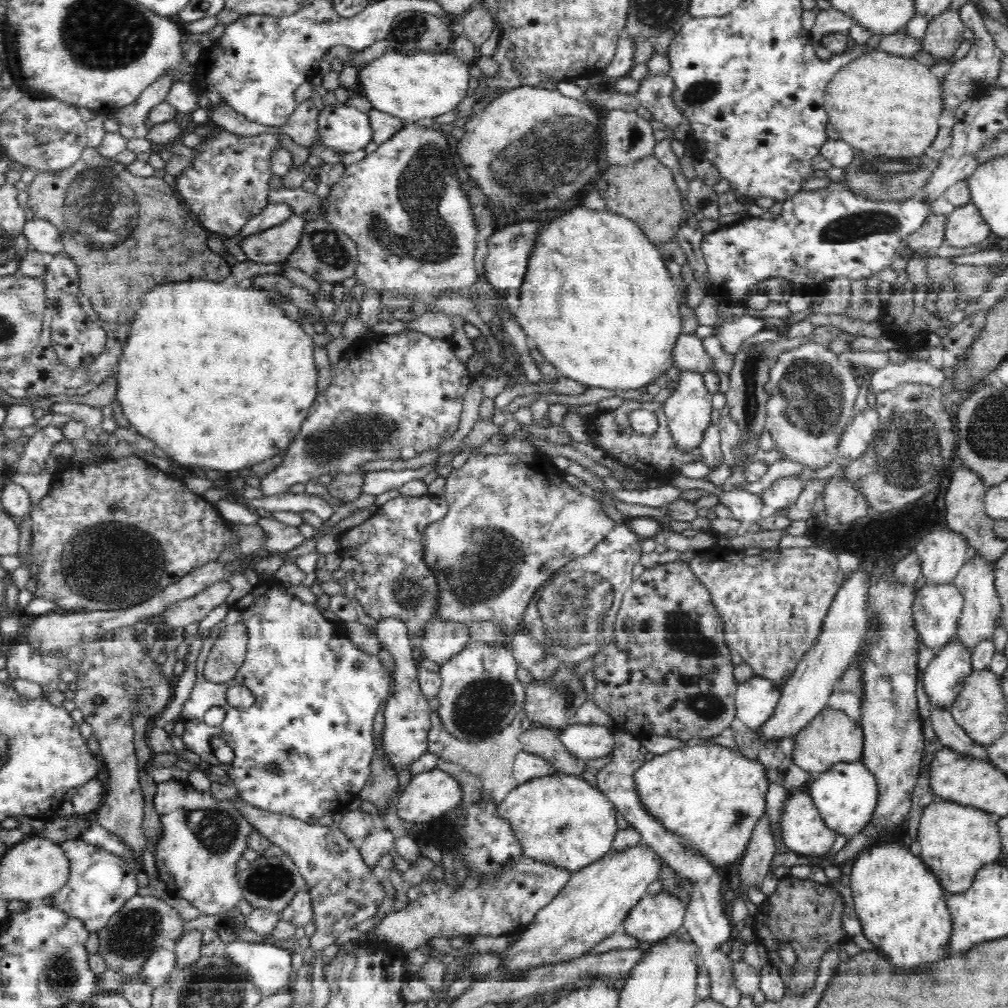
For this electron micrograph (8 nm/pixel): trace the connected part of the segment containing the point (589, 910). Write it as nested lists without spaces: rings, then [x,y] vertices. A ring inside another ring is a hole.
[[[640,843],[626,850],[610,850],[600,860],[596,860],[596,862],[572,873],[566,886],[558,892],[558,896],[554,896],[550,904],[546,904],[542,910],[536,912],[534,920],[528,924],[522,938],[516,940],[504,952],[506,970],[525,971],[529,968],[536,968],[536,966],[564,962],[564,960],[569,961],[572,958],[582,958],[584,952],[588,954],[588,950],[591,950],[592,946],[596,946],[604,938],[612,936],[616,932],[616,928],[624,922],[631,908],[634,908],[634,905],[638,904],[638,901],[648,894],[646,888],[658,880],[660,870],[662,870],[662,862],[663,860],[652,847]]]

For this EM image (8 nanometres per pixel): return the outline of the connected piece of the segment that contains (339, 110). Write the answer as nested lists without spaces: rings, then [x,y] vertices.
[[[345,104],[326,105],[318,115],[318,138],[323,148],[349,153],[373,140],[369,115]]]

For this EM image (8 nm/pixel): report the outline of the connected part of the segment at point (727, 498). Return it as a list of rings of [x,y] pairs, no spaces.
[[[736,489],[730,492],[717,490],[715,492],[719,502],[726,505],[730,510],[731,516],[744,522],[745,525],[762,518],[760,515],[762,514],[760,510],[763,507],[761,495],[750,493],[745,489]]]

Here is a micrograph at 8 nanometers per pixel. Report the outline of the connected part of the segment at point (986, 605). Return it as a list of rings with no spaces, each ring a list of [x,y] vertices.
[[[977,553],[969,554],[966,562],[964,562],[953,580],[964,599],[956,638],[968,648],[974,649],[974,646],[980,644],[982,640],[992,640],[994,630],[999,626],[1001,604],[999,603],[994,581],[994,563],[986,561],[984,557],[978,556]]]

